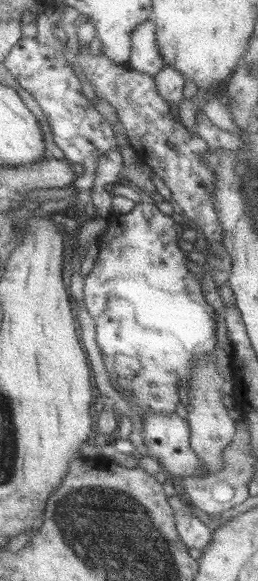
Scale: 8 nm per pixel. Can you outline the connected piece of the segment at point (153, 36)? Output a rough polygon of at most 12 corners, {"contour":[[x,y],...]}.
{"contour":[[157,22],[135,29],[131,66],[158,75],[167,66]]}

